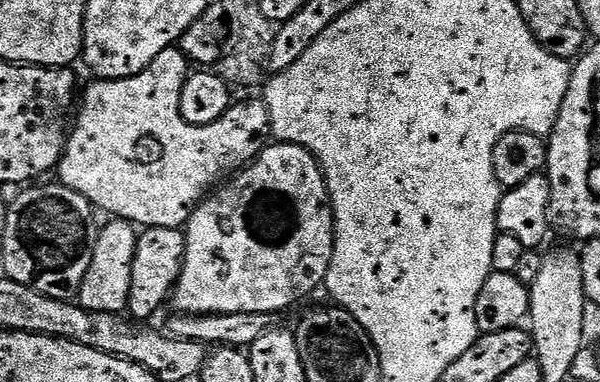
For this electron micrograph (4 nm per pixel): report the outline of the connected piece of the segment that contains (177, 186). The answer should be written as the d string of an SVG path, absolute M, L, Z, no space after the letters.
M174 47L155 55L153 62L139 71L139 75L114 81L94 80L95 83L86 91L85 98L82 101L80 98L81 114L77 117L77 126L74 129L72 126L65 142L65 150L61 152L60 184L83 195L94 210L101 212L102 209L109 213L105 215L113 219L131 221L145 229L181 229L188 225L189 216L222 180L220 177L229 168L237 171L248 165L265 148L271 133L269 112L261 99L231 104L226 113L209 126L193 126L187 122L180 114L180 92L183 91L190 69L189 58L180 48Z

